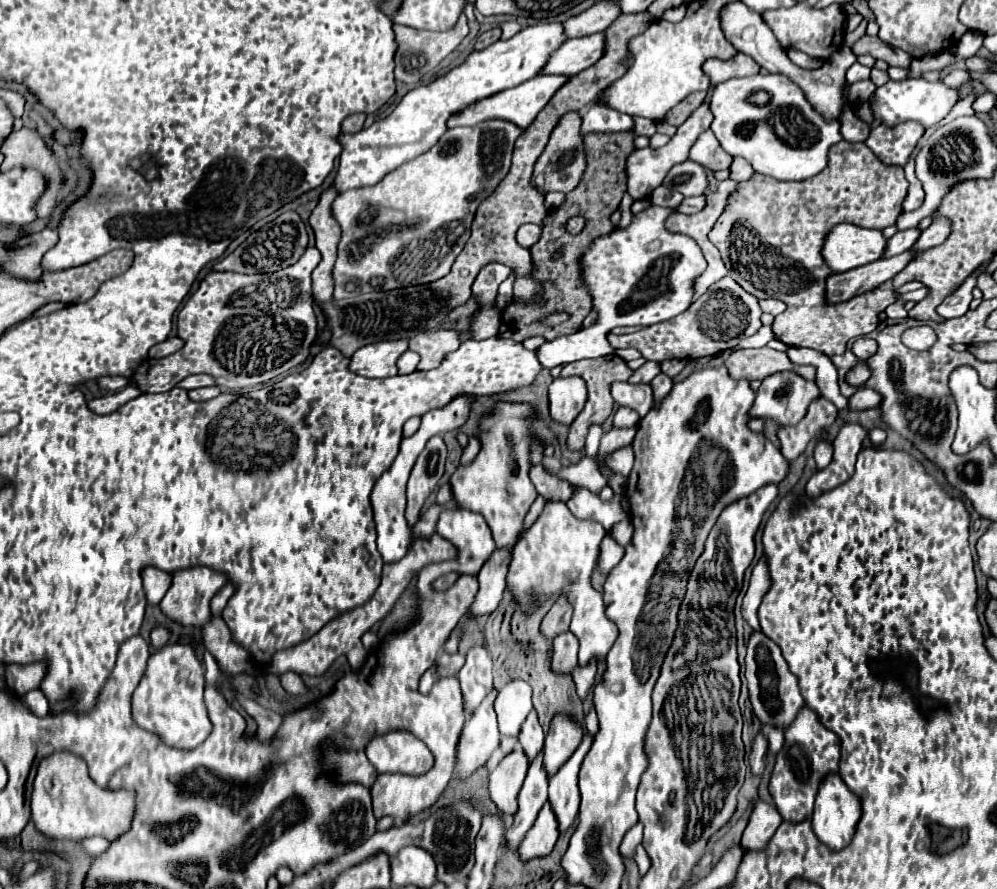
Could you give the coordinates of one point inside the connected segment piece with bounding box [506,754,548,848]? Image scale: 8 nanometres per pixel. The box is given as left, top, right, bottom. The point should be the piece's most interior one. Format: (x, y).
(532, 797)

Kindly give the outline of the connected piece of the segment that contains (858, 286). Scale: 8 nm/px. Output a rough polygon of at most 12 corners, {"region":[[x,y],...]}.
{"region":[[912,252],[828,276],[826,304],[892,280]]}

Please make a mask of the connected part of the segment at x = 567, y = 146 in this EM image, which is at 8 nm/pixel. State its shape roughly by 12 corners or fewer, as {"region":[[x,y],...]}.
{"region":[[578,112],[564,114],[534,164],[532,186],[568,194],[584,172]]}

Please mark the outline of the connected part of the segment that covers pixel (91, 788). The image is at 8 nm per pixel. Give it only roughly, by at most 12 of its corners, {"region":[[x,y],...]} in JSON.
{"region":[[80,756],[38,766],[36,830],[76,842],[130,828],[134,794],[96,786]]}

